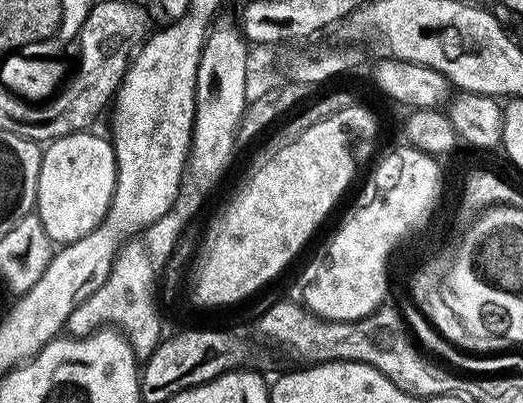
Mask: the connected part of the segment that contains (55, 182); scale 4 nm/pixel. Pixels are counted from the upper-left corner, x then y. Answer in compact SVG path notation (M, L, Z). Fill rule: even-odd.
M94 131L69 133L44 146L39 167L35 212L58 246L83 239L107 215L117 182L113 142Z

